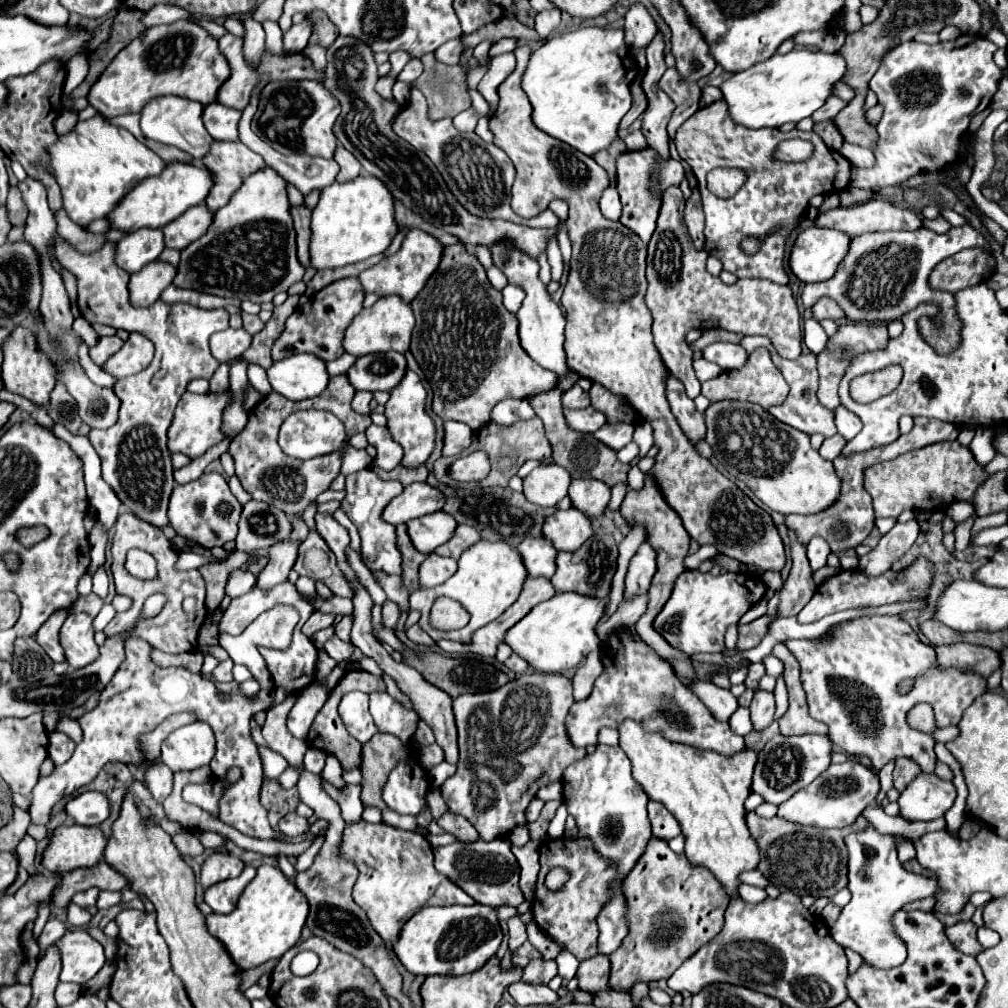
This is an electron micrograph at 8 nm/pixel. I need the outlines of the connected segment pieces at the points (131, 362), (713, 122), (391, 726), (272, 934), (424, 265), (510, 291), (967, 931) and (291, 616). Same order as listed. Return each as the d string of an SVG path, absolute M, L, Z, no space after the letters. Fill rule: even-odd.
M131 333L119 353L115 353L103 369L115 377L129 377L143 371L155 353L155 345L143 333Z
M717 101L711 103L703 109L699 109L697 113L693 113L693 117L689 117L675 133L675 147L681 155L683 161L687 161L699 181L701 187L701 199L703 199L703 211L705 211L705 249L711 257L721 259L723 269L733 273L737 279L769 279L777 285L787 285L787 273L783 269L783 247L785 247L785 237L791 233L791 229L797 227L799 217L803 217L807 203L813 195L823 195L823 193L835 193L841 191L849 185L849 169L851 163L839 155L837 151L825 147L825 143L821 141L821 137L817 133L803 133L803 131L789 131L789 133L781 133L779 129L745 129L741 125L733 125L733 121L729 121L729 113L725 109L725 101ZM783 139L805 139L811 141L815 151L809 159L801 161L801 163L781 163L781 161L773 161L773 151L777 147L777 143L781 143ZM715 167L741 167L749 173L749 181L745 183L745 187L741 187L731 199L719 199L715 197L705 183L705 177L711 169ZM781 225L777 235L771 235L769 231ZM745 237L757 237L761 239L761 249L753 255L745 253L741 249L741 243Z
M371 693L371 715L379 731L397 735L403 743L409 743L419 715L413 711L403 709L389 693Z
M261 865L257 875L247 883L235 909L227 915L205 915L207 931L223 943L233 963L245 971L253 969L269 959L279 959L301 937L301 929L307 917L307 901L297 887L285 879L277 865Z
M411 229L405 235L401 249L395 255L385 257L381 263L377 263L375 267L371 267L359 275L361 285L367 293L375 293L379 297L399 295L403 301L411 303L413 297L417 297L417 293L425 287L425 281L435 273L439 259L441 259L441 249L443 249L443 245L437 239L433 239L429 233L425 233L421 229Z
M507 285L503 289L503 305L511 311L511 313L517 313L517 309L521 307L521 301L525 297L525 291L517 285Z
M961 921L961 923L953 925L953 927L947 927L945 933L947 933L949 941L951 941L961 953L965 953L965 955L977 957L977 955L983 951L983 947L981 947L979 941L977 941L977 927L975 927L973 921Z
M275 605L273 609L261 613L241 635L229 635L229 633L221 631L219 633L219 645L229 653L229 657L235 663L245 665L251 671L253 679L259 681L259 685L271 685L271 675L269 675L269 671L265 667L265 661L259 655L257 647L262 646L279 650L289 647L292 640L293 627L297 625L297 621L299 621L299 613L297 613L297 609L293 605Z

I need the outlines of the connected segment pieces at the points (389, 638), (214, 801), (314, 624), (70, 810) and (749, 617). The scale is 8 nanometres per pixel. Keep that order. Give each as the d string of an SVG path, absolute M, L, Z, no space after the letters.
M375 604L372 609L373 634L383 643L389 643L395 651L405 649L405 645L395 637L391 629L384 628L382 625L381 605Z
M233 767L227 771L225 779L219 779L215 775L211 775L211 779L207 783L189 783L183 787L183 799L187 803L193 803L197 807L201 807L203 811L217 815L219 813L219 801L225 793L225 787L239 781L241 779L241 769Z
M313 611L313 615L305 621L305 625L303 625L303 629L301 629L301 631L303 631L307 637L311 637L315 631L325 629L325 627L331 627L331 623L333 623L333 617L331 617L329 613Z
M85 791L67 801L65 813L77 825L99 825L109 817L109 803L105 795L97 791Z
M765 598L755 603L753 607L751 607L751 609L749 609L749 611L747 611L745 615L743 615L743 617L739 621L739 624L742 625L742 624L750 623L755 619L758 619L759 617L765 615L767 612L767 604L768 601Z

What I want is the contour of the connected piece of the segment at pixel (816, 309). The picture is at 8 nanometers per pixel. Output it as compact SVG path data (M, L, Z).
M823 297L821 301L817 301L813 305L811 313L813 313L815 321L821 321L821 319L835 319L835 321L839 321L839 319L845 317L845 313L839 309L839 305L835 301L829 301L827 297Z

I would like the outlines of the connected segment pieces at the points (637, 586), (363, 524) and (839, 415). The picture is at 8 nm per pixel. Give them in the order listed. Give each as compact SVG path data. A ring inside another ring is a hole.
M643 543L639 547L639 551L635 553L635 557L631 559L629 571L625 575L623 599L631 599L635 595L647 595L655 571L657 571L657 567L655 567L655 551L653 551L651 545Z
M367 467L367 469L357 471L355 475L347 477L345 499L341 501L341 509L351 517L351 521L359 529L365 563L371 569L383 569L383 571L393 573L393 575L401 573L401 553L399 553L399 549L395 545L395 527L381 521L381 509L393 497L397 497L401 491L403 491L403 485L399 481L385 481L373 469Z
M843 405L835 411L835 425L846 441L851 441L861 431L861 421L855 413L847 411Z

